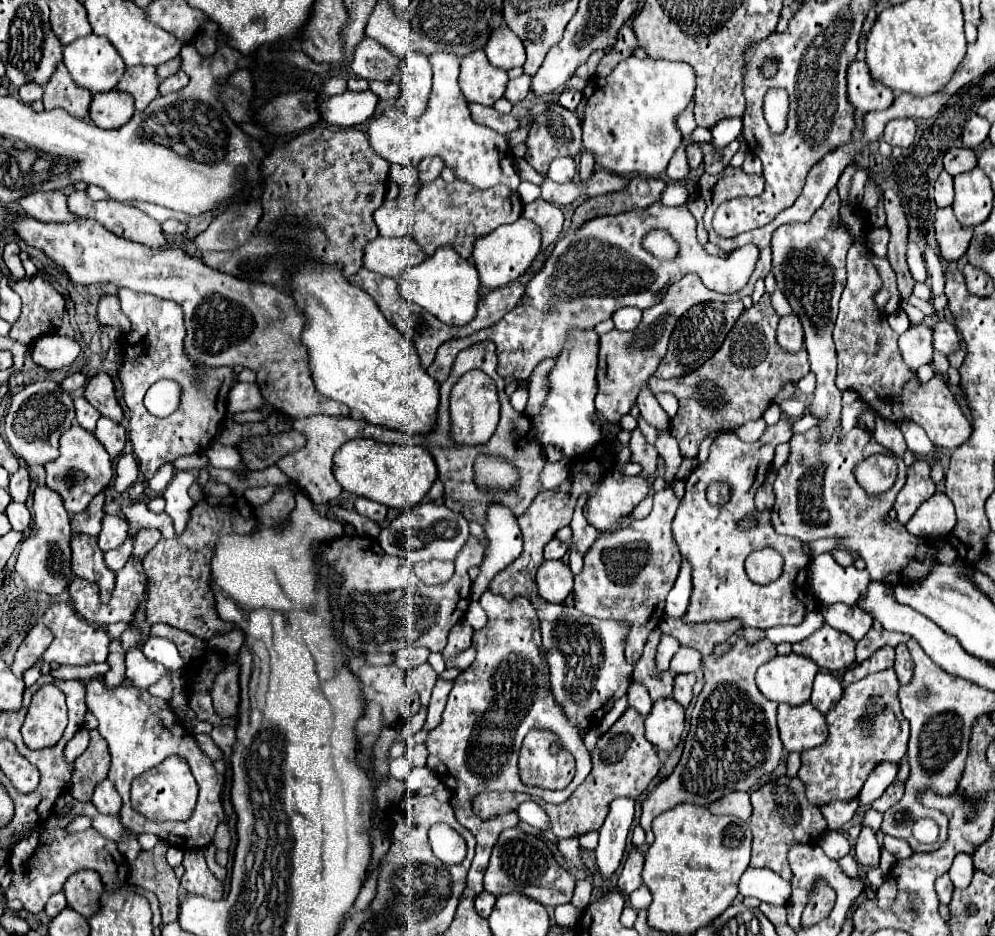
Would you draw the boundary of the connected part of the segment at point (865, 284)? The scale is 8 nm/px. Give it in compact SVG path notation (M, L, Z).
M856 239L856 243L848 251L848 283L840 297L840 313L834 327L836 385L840 391L856 391L876 413L880 413L888 421L914 421L926 431L936 447L956 449L960 443L969 439L972 425L954 401L954 395L940 375L934 375L934 379L930 379L928 383L920 383L916 373L906 369L902 353L898 349L898 333L892 331L886 317L874 303L874 295L882 289L882 279L876 267L866 257L868 251L870 249L864 239Z

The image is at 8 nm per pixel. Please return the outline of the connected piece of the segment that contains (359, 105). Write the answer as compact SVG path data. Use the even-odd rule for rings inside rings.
M368 89L360 93L346 91L342 95L326 97L320 103L320 115L324 121L336 127L354 127L366 123L376 109L378 97Z

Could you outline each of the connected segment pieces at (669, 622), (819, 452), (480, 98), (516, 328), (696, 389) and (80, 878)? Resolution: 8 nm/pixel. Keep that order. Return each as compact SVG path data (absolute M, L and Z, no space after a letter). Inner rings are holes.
M664 617L660 629L668 635L676 637L680 645L698 649L702 657L710 655L718 643L724 643L732 633L738 631L736 621L720 621L720 623L700 623L700 625L686 625L682 619Z
M840 425L828 441L818 439L818 429L812 427L804 433L794 434L789 445L788 461L780 467L774 481L776 503L772 507L772 525L778 535L804 539L804 543L838 537L844 541L844 549L866 561L866 569L872 581L896 585L916 583L926 577L934 565L932 545L922 537L910 535L906 527L896 521L884 523L882 519L890 511L896 495L882 493L880 497L870 497L858 485L852 473L854 465L862 457L870 457L874 453L896 457L894 453L890 453L880 443L876 445L874 435L860 427L854 427L842 437Z
M482 49L472 51L462 59L460 89L470 103L492 107L500 97L504 97L506 83L508 83L506 71L492 67Z
M658 201L642 211L586 221L580 229L558 241L546 267L528 283L526 293L532 297L532 303L516 305L496 323L498 343L502 343L502 377L512 375L516 381L526 381L542 359L558 355L570 329L596 327L622 307L654 307L666 295L666 287L682 279L682 275L696 273L708 289L726 295L736 293L748 283L756 261L756 245L738 247L726 257L708 255L696 241L696 219L686 205L668 207ZM656 227L668 231L678 241L680 253L674 261L658 261L642 249L642 237Z
M764 293L758 303L754 303L750 309L744 309L744 313L734 323L730 335L724 339L722 347L700 369L696 369L694 373L690 373L686 377L668 379L668 381L650 377L648 385L650 385L650 389L654 393L668 391L680 403L680 409L678 409L676 417L670 421L670 429L672 429L674 439L680 445L682 457L696 457L702 439L712 431L732 429L732 427L738 427L738 425L742 425L742 423L746 423L750 419L760 419L786 381L796 383L800 377L804 377L810 371L810 363L776 363L780 359L780 347L776 343L778 319L780 317L776 315L776 311L770 305L770 293Z
M78 871L64 883L64 895L68 905L90 919L102 907L100 897L104 895L106 887L96 871Z

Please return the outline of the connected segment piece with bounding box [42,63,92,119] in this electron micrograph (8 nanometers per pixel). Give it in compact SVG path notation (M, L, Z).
M60 63L56 73L52 75L52 79L48 81L48 85L44 89L44 97L42 97L44 107L46 109L64 107L70 115L74 115L78 119L88 119L90 101L92 101L92 93L78 87L70 79L70 73L66 71L64 63Z

